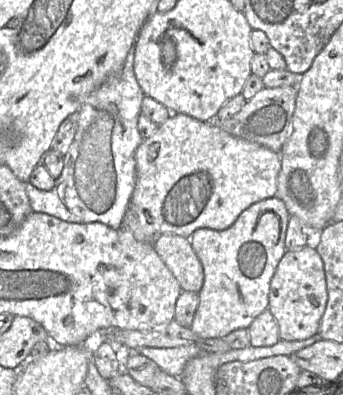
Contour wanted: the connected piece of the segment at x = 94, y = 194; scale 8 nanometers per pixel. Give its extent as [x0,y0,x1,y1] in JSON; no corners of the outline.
[26,44,145,229]

